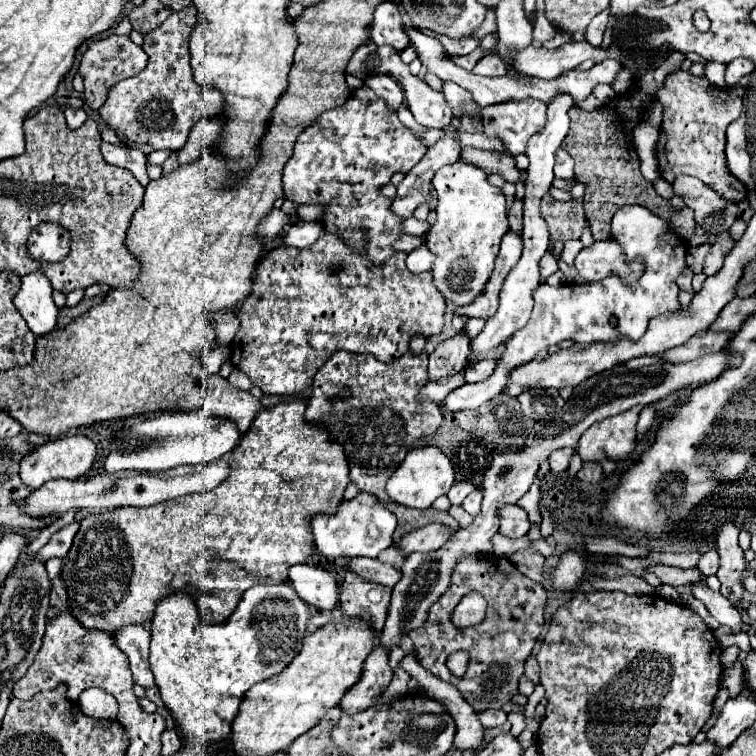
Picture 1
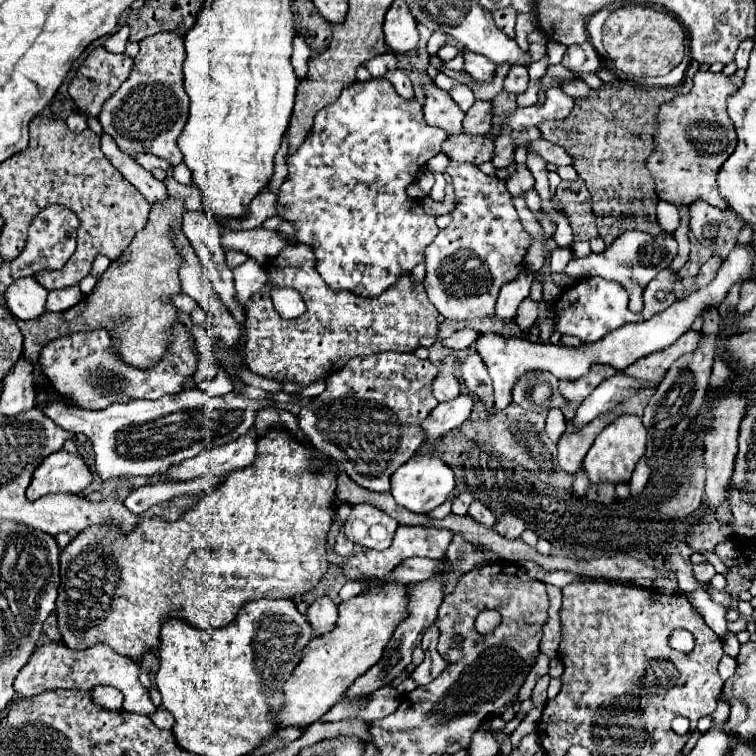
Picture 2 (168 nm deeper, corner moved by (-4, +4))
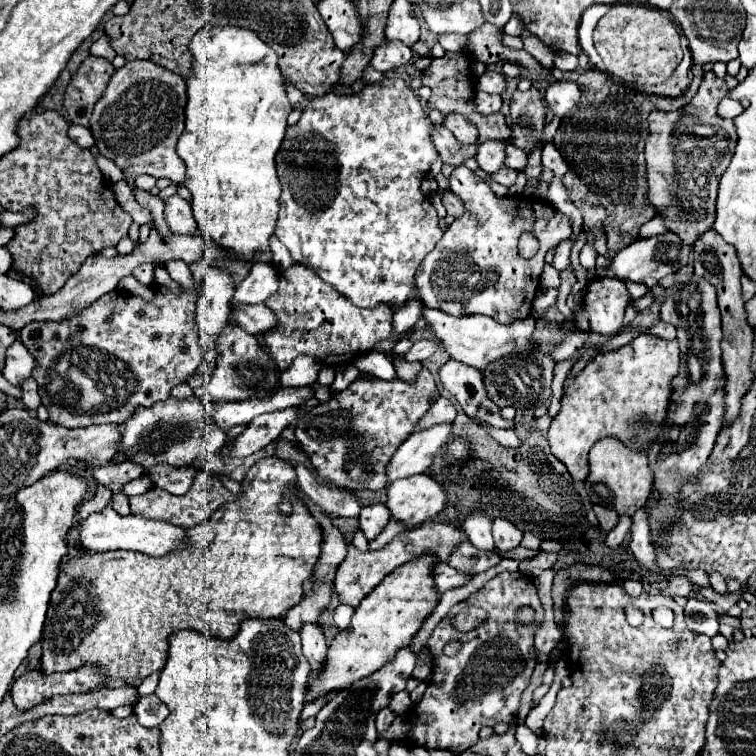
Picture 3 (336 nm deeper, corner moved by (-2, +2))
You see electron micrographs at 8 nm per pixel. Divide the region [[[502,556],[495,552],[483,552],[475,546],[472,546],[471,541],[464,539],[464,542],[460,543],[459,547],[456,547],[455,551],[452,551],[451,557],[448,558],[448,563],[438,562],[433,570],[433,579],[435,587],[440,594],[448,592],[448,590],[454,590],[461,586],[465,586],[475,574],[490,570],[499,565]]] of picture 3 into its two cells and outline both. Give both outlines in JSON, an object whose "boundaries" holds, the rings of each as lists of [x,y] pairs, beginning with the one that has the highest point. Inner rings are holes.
{"boundaries":[[[[464,539],[455,551],[452,551],[451,557],[448,558],[448,564],[464,573],[479,574],[490,570],[499,565],[502,556],[495,552],[483,552],[475,546],[471,541]]],[[[438,562],[433,570],[435,587],[440,594],[465,586],[473,576],[473,573],[460,572],[445,562]]]]}

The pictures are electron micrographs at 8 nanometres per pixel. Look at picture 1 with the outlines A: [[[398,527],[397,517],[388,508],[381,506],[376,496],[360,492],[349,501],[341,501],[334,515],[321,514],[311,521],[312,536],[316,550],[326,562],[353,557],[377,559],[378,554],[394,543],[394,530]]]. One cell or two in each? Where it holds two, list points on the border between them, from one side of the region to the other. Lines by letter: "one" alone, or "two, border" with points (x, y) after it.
A: one

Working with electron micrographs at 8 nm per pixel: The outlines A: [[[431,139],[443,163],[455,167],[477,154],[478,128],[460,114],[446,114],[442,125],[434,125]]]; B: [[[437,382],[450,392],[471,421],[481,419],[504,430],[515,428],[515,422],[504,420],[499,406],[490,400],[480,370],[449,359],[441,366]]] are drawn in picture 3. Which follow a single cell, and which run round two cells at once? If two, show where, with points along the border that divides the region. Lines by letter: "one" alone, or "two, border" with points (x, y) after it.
A: two, border (442, 125), (459, 141), (476, 145)
B: one

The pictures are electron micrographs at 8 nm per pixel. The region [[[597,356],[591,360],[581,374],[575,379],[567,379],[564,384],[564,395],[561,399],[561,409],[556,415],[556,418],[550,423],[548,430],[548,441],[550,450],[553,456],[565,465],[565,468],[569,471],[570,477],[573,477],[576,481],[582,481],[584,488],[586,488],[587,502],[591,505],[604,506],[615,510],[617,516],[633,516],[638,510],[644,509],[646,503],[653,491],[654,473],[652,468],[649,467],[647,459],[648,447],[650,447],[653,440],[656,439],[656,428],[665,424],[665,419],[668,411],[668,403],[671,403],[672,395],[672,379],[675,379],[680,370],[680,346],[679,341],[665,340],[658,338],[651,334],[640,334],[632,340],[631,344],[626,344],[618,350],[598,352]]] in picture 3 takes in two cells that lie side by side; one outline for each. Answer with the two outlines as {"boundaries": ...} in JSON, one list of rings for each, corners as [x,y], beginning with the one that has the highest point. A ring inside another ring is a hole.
{"boundaries":[[[[646,333],[618,350],[598,353],[581,374],[575,379],[566,380],[560,412],[550,423],[547,436],[553,456],[565,465],[570,477],[582,482],[590,473],[589,451],[603,438],[617,438],[624,446],[648,455],[648,447],[656,439],[656,428],[665,424],[668,403],[671,403],[672,379],[678,375],[681,363],[677,339],[665,340]]],[[[603,438],[593,445],[588,459],[590,473],[583,485],[589,504],[615,510],[618,517],[633,516],[646,507],[654,483],[654,473],[649,467],[647,455],[624,446],[617,438]]]]}

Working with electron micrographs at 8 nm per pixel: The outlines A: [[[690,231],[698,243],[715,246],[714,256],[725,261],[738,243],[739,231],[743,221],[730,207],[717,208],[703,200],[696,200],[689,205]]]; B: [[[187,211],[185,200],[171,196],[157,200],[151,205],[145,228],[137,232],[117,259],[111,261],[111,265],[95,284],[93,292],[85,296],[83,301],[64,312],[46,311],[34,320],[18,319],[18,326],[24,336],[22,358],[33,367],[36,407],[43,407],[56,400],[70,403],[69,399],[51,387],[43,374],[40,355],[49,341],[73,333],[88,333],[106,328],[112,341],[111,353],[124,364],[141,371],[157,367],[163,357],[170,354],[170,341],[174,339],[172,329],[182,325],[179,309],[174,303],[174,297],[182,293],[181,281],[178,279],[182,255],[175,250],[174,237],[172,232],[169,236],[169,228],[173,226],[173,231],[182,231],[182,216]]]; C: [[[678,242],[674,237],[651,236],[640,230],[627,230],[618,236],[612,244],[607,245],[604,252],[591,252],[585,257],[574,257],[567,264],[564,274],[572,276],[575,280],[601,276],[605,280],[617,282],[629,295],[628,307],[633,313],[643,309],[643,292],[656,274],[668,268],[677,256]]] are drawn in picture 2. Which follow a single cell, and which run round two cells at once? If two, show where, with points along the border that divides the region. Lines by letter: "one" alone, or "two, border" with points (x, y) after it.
A: one
B: one
C: one

